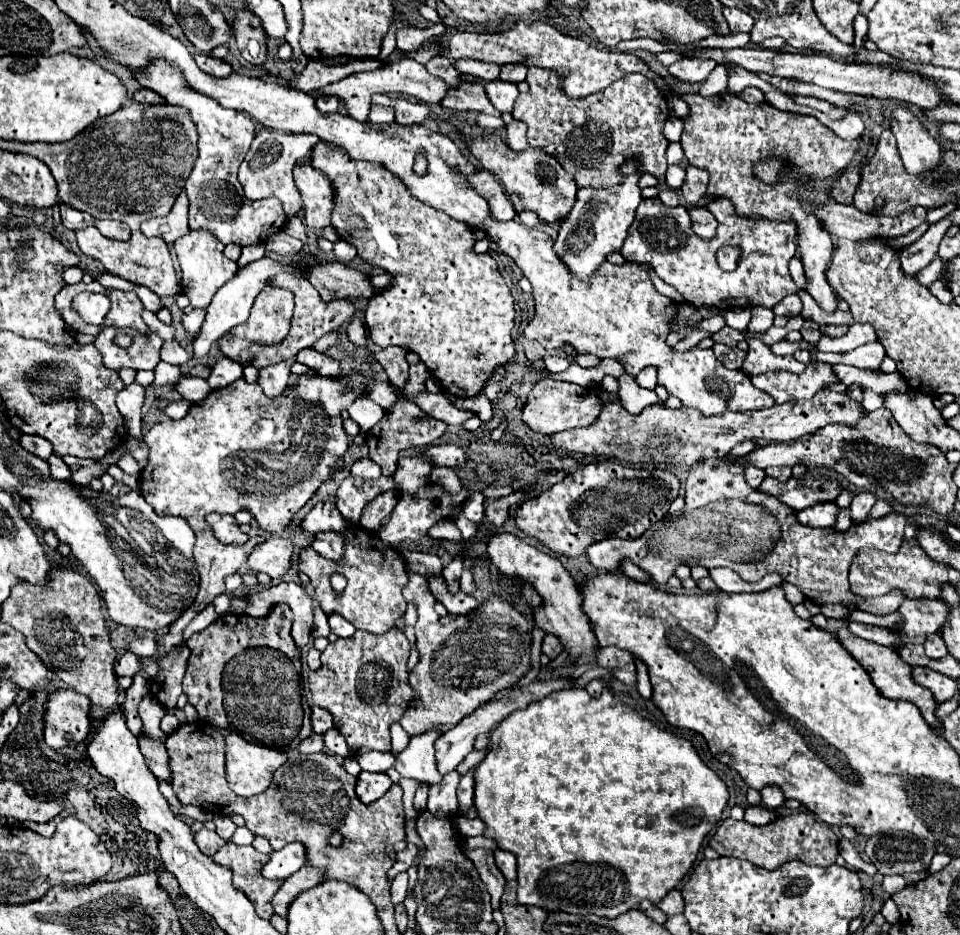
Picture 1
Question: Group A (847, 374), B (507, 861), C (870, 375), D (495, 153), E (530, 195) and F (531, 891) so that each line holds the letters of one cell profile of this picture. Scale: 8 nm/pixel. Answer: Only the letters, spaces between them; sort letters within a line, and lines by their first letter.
A C
B
D E
F

